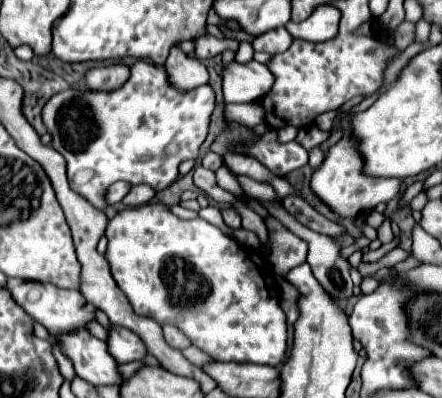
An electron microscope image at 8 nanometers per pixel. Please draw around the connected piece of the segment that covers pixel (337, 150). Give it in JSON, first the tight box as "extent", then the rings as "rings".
{"extent":[311,133,401,219],"rings":[[[345,133],[343,139],[329,149],[323,165],[311,177],[311,191],[343,219],[357,217],[359,211],[365,209],[375,209],[381,201],[391,201],[401,193],[401,179],[373,179],[361,173],[363,159],[351,141],[353,137]]]}

